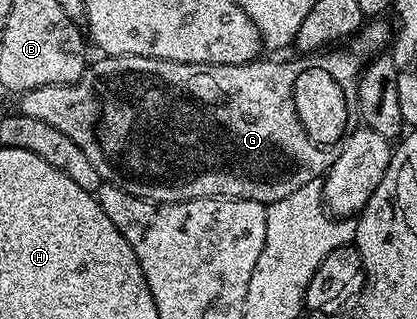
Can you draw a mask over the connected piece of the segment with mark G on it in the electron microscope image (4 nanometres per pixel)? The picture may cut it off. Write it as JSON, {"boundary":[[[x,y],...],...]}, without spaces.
{"boundary":[[[375,18],[370,22],[364,23],[363,27],[355,33],[353,39],[350,41],[351,48],[355,52],[331,52],[335,50],[323,50],[318,54],[307,54],[302,58],[303,60],[263,60],[264,58],[256,58],[247,64],[186,64],[185,62],[169,62],[161,58],[141,58],[140,56],[103,56],[99,61],[88,63],[87,67],[83,69],[83,77],[75,80],[72,84],[50,84],[49,86],[37,86],[30,88],[29,91],[22,93],[19,100],[18,111],[22,116],[29,118],[37,118],[41,122],[46,122],[47,125],[53,126],[57,130],[61,130],[61,134],[65,134],[65,138],[73,138],[73,142],[77,142],[77,147],[85,153],[85,158],[89,158],[89,162],[93,162],[93,166],[97,169],[100,181],[109,184],[118,184],[120,188],[124,188],[129,194],[139,196],[143,200],[154,200],[156,204],[169,204],[177,200],[199,200],[203,196],[217,196],[220,198],[234,198],[237,200],[256,200],[262,204],[272,204],[281,198],[286,198],[287,195],[293,194],[293,190],[301,190],[301,186],[305,186],[309,182],[319,180],[329,169],[333,166],[333,162],[337,158],[337,154],[343,148],[343,141],[348,132],[352,131],[357,124],[357,113],[359,110],[359,78],[365,67],[365,59],[374,57],[376,54],[382,53],[383,48],[392,43],[393,28],[383,21],[383,18]]]}

